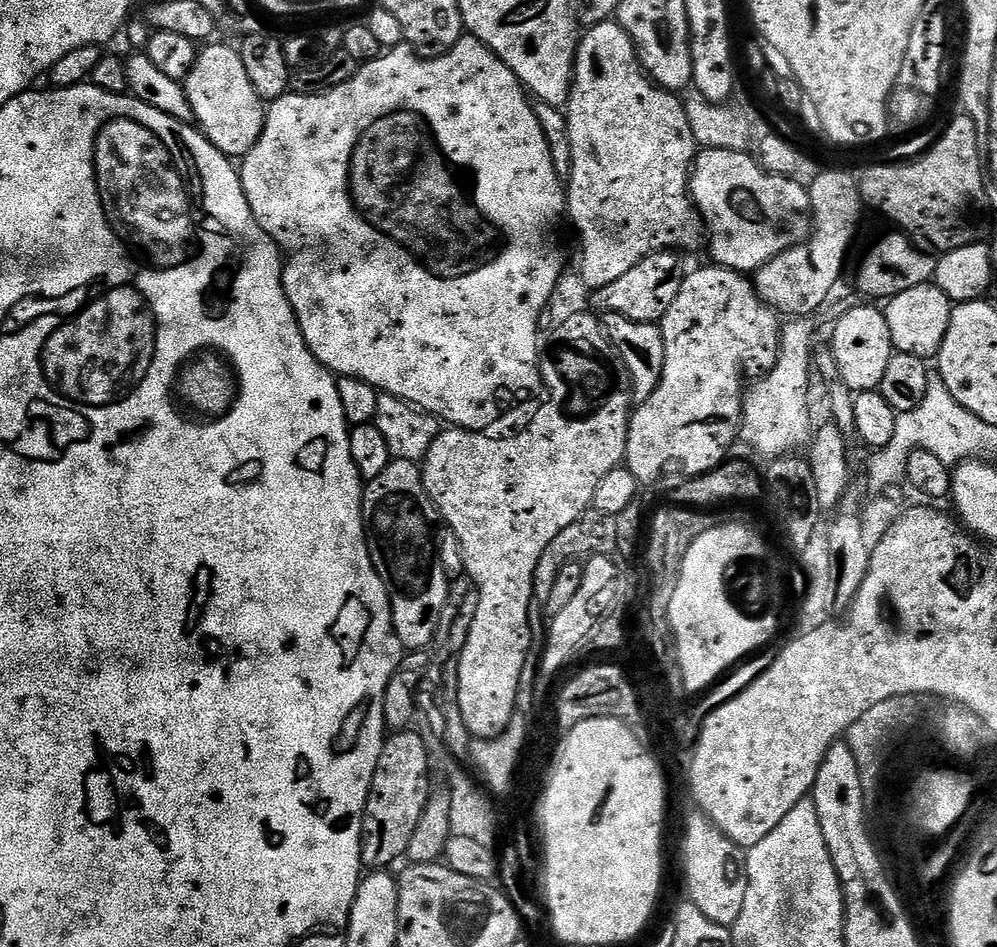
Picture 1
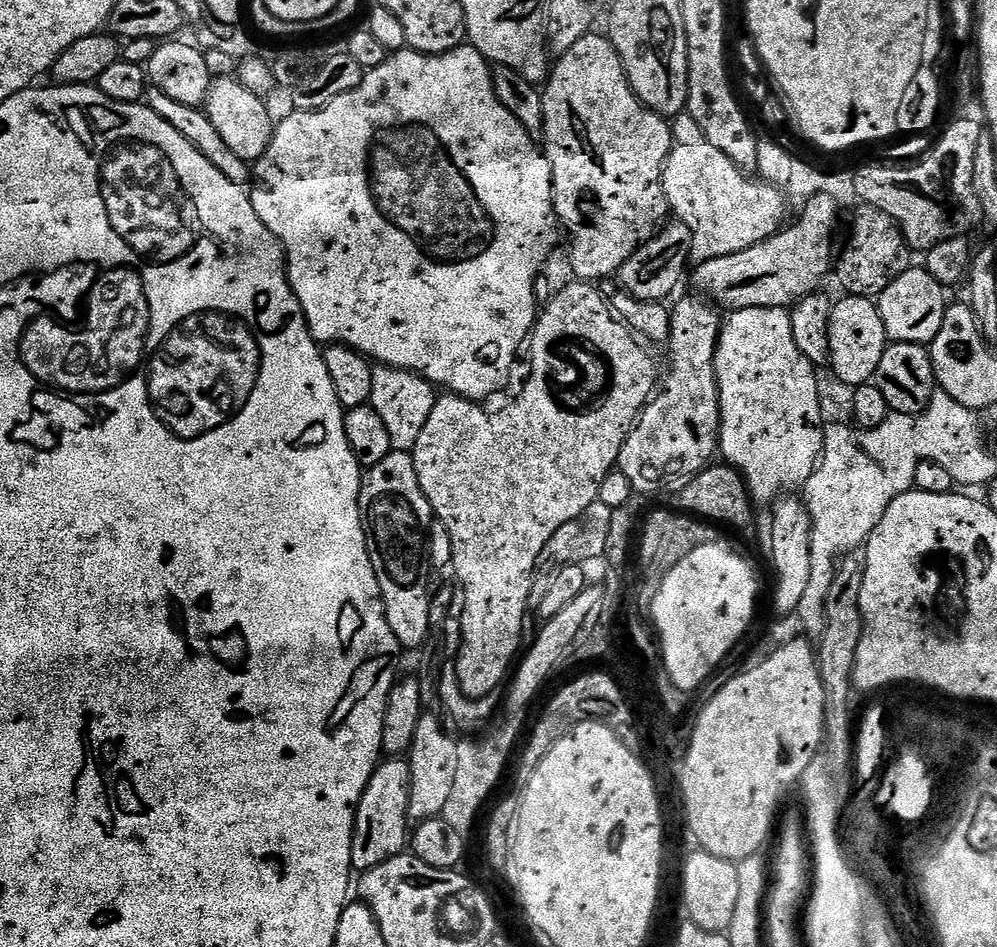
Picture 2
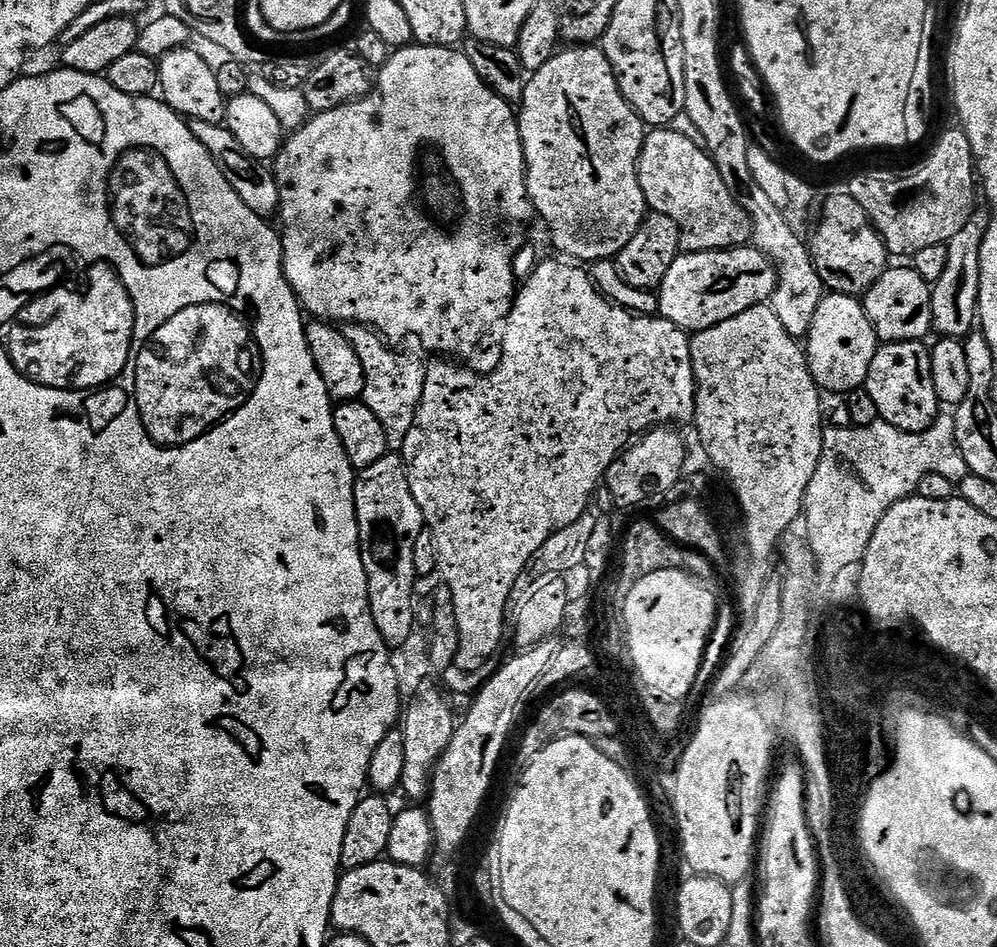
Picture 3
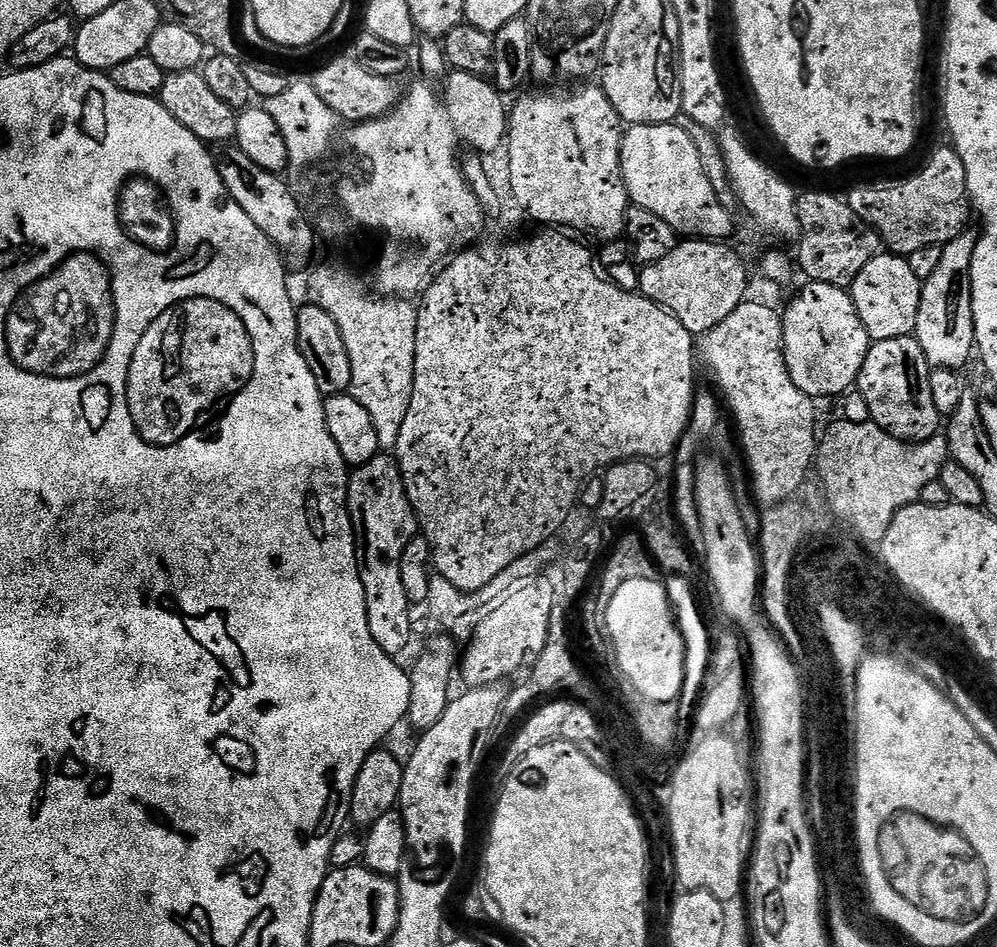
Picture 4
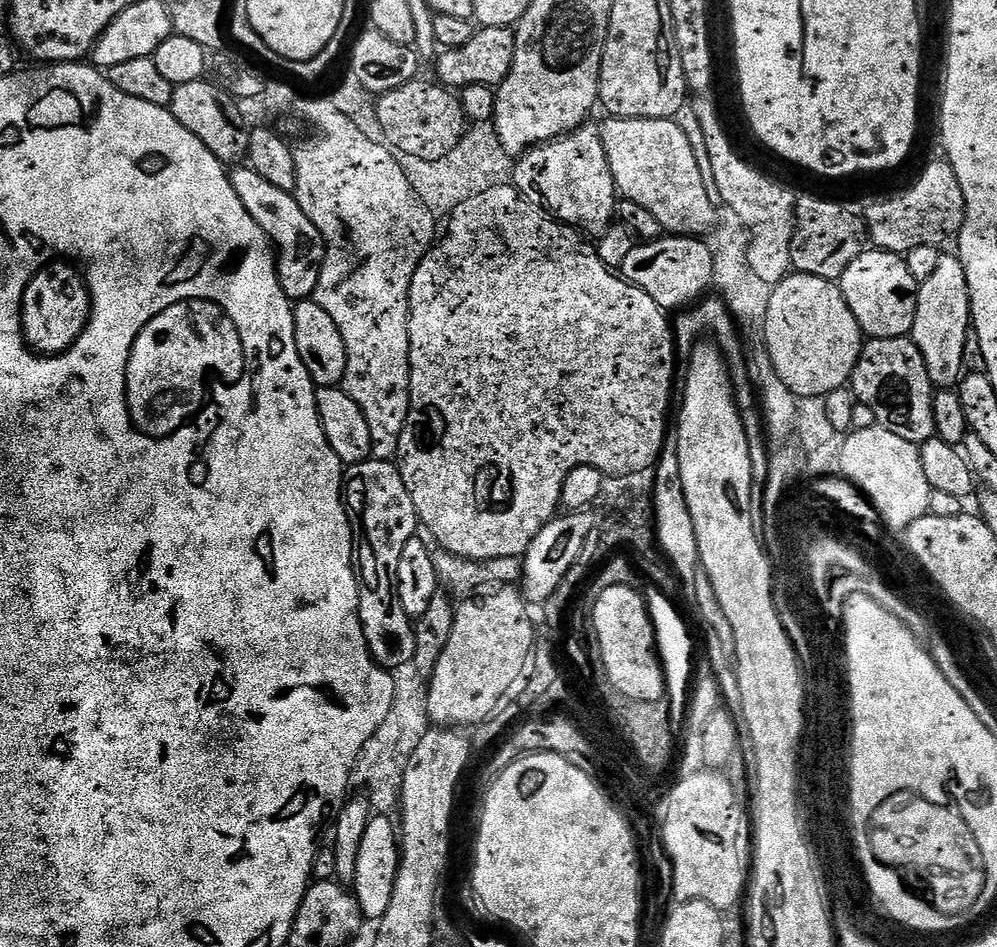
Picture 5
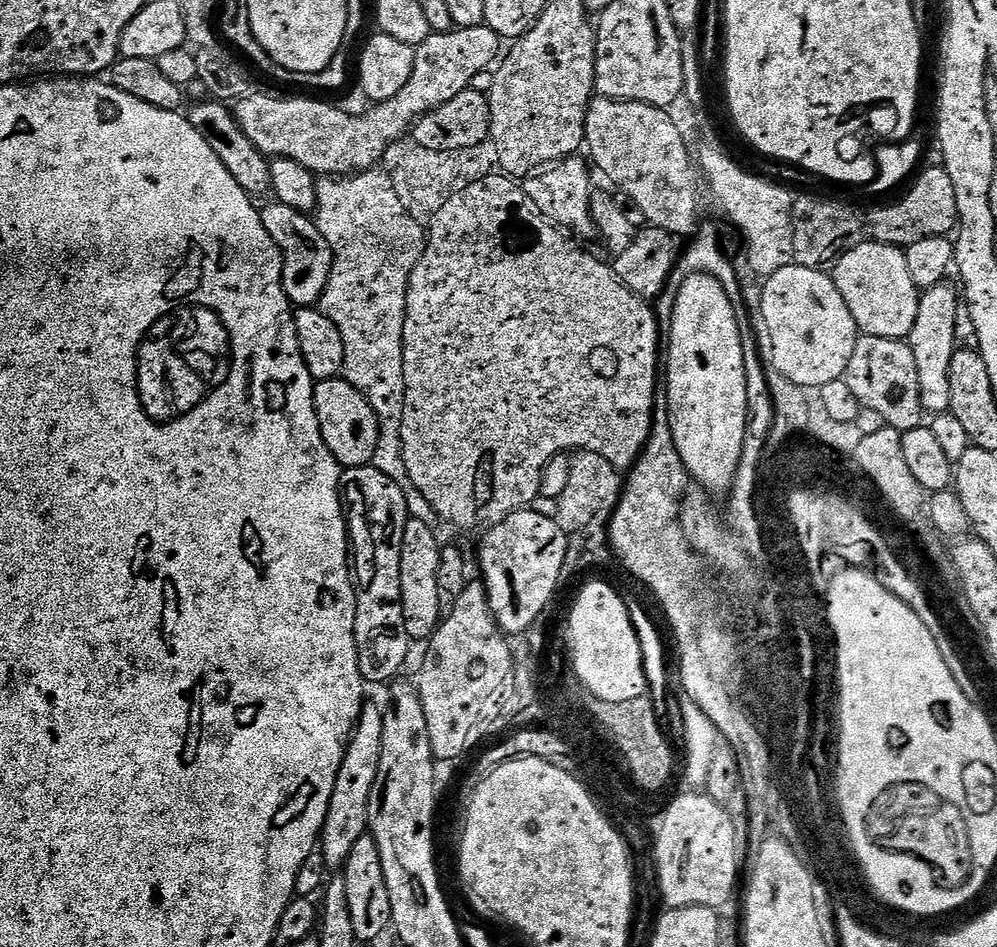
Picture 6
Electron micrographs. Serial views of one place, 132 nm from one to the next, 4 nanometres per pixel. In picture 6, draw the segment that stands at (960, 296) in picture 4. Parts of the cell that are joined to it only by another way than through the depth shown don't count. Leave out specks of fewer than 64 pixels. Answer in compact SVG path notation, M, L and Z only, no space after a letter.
M948 282L939 284L921 295L918 318L914 318L912 332L906 338L906 343L912 347L914 362L918 362L918 386L922 390L922 406L928 414L939 414L950 409L950 362L958 350L956 315L962 312L961 297L958 292L956 297L950 285Z

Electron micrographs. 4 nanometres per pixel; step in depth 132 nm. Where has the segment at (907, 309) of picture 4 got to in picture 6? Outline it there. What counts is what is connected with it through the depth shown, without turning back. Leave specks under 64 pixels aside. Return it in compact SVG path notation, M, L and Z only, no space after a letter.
M861 242L836 261L836 285L842 298L846 298L846 306L850 306L850 314L863 335L904 340L911 334L914 318L918 318L922 292L914 286L914 278L910 278L904 253L905 249L889 244Z

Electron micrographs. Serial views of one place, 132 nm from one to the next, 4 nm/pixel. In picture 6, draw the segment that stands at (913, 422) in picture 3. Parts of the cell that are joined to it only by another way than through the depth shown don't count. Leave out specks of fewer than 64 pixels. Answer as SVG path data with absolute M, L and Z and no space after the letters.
M861 335L854 346L854 354L850 354L850 366L844 371L844 380L848 382L851 393L857 398L861 408L869 408L882 414L885 425L894 431L903 434L925 423L922 390L918 386L918 362L914 362L912 347L904 340Z

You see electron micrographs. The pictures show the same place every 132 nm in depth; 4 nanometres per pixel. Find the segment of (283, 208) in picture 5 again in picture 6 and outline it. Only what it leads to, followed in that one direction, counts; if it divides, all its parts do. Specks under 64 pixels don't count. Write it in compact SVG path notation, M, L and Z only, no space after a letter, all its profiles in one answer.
M269 202L260 208L260 217L272 241L280 247L282 286L296 308L319 305L332 269L332 251L311 215L290 210L290 206Z

